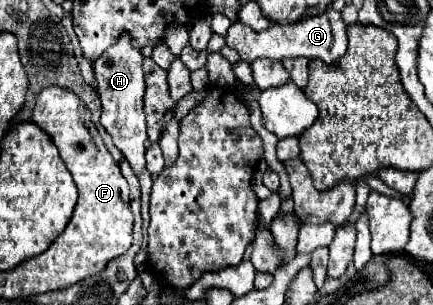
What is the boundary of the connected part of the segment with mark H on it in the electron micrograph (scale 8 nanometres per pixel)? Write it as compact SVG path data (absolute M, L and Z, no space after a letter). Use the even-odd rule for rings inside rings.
M119 36L99 60L95 60L95 78L97 78L97 94L103 104L101 124L107 128L107 132L113 138L113 144L121 150L125 160L131 164L133 172L139 176L139 172L145 172L145 114L143 114L143 94L145 94L145 82L143 82L143 54L139 48L131 44L131 36Z

